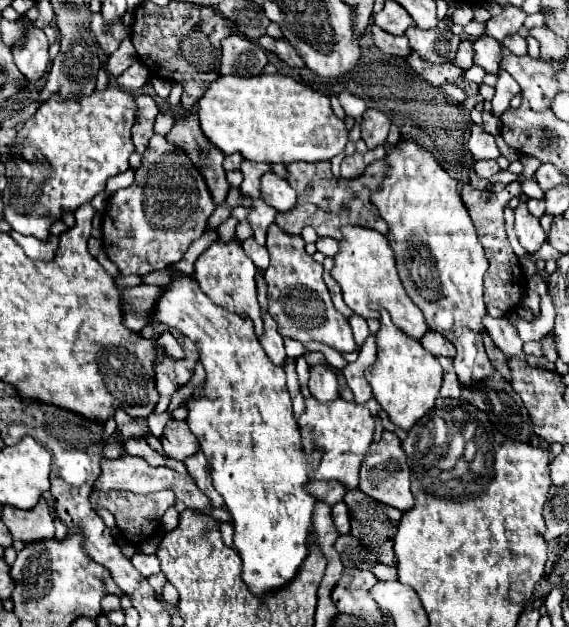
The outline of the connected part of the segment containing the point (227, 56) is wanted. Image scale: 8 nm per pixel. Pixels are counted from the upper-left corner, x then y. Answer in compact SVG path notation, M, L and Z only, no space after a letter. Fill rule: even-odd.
M233 34L223 40L223 54L221 54L221 74L233 76L257 76L263 72L267 64L265 50L247 40L245 36Z

